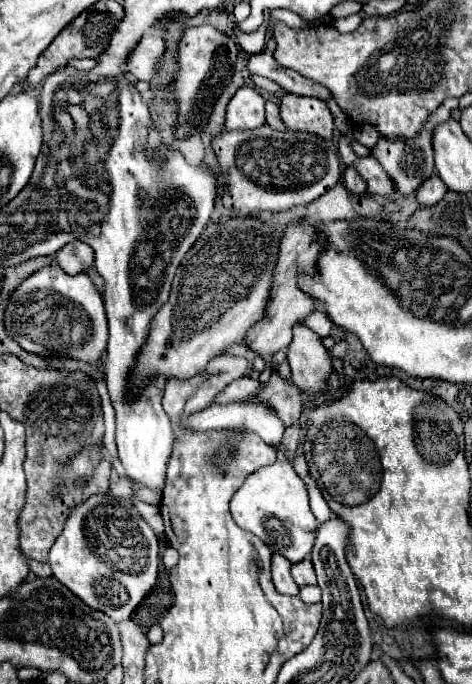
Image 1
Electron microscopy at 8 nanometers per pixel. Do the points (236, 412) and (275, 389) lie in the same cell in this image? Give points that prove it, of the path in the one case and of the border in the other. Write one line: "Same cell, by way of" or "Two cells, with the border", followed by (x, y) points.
Two cells, with the border (252, 399), (259, 399), (260, 402), (272, 406), (273, 411), (277, 414), (277, 417), (281, 418), (286, 428)

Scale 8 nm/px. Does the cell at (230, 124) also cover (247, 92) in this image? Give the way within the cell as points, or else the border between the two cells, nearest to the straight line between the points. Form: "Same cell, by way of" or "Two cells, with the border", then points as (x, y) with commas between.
Same cell, by way of (232, 114)

